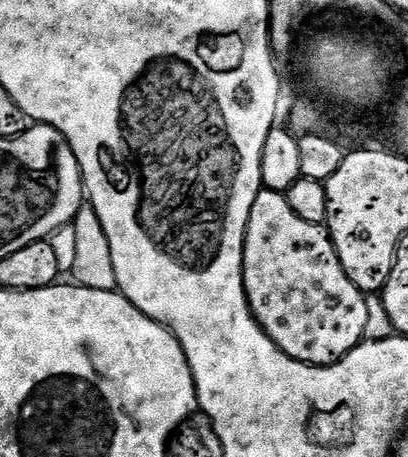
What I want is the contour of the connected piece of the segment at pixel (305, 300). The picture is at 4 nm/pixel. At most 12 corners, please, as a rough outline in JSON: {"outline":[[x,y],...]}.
{"outline":[[283,193],[252,202],[244,290],[296,362],[363,343],[367,293]]}

